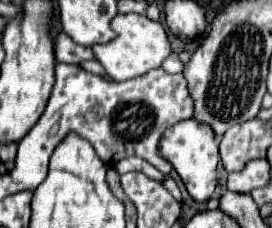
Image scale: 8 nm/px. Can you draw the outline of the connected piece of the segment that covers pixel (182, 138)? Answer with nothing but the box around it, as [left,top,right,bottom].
[160,119,220,203]

